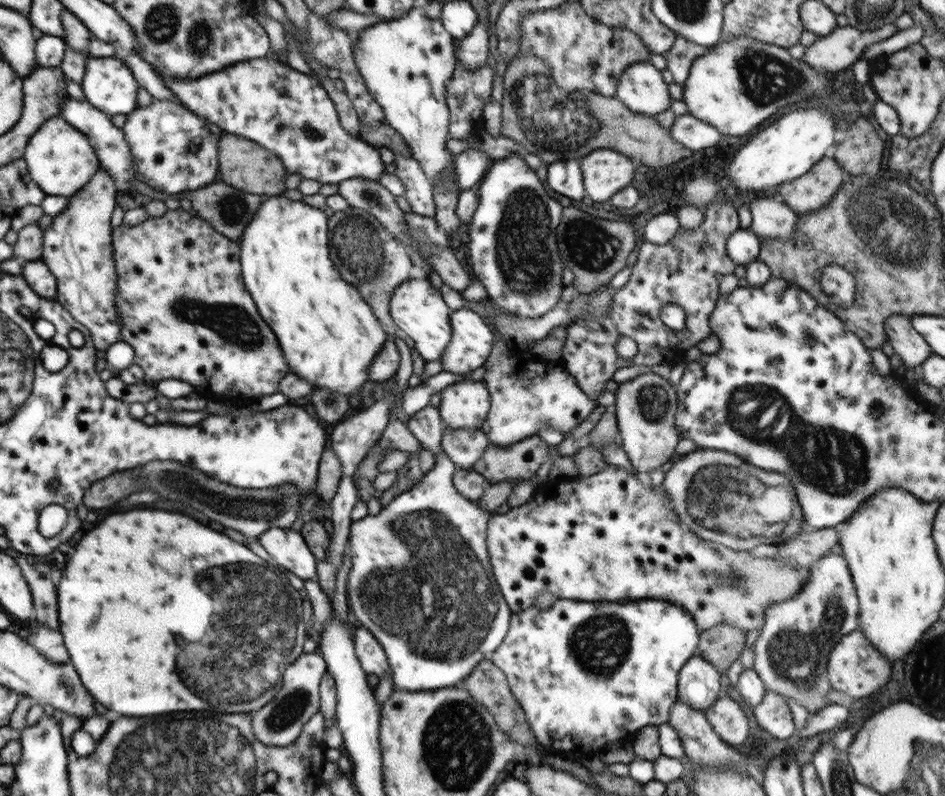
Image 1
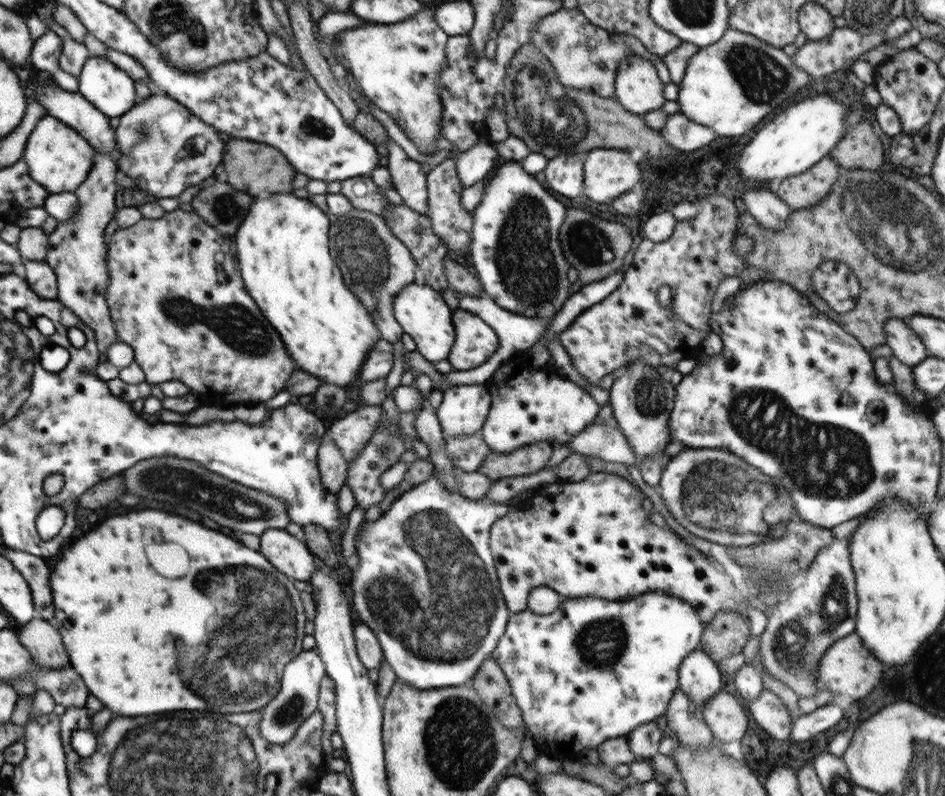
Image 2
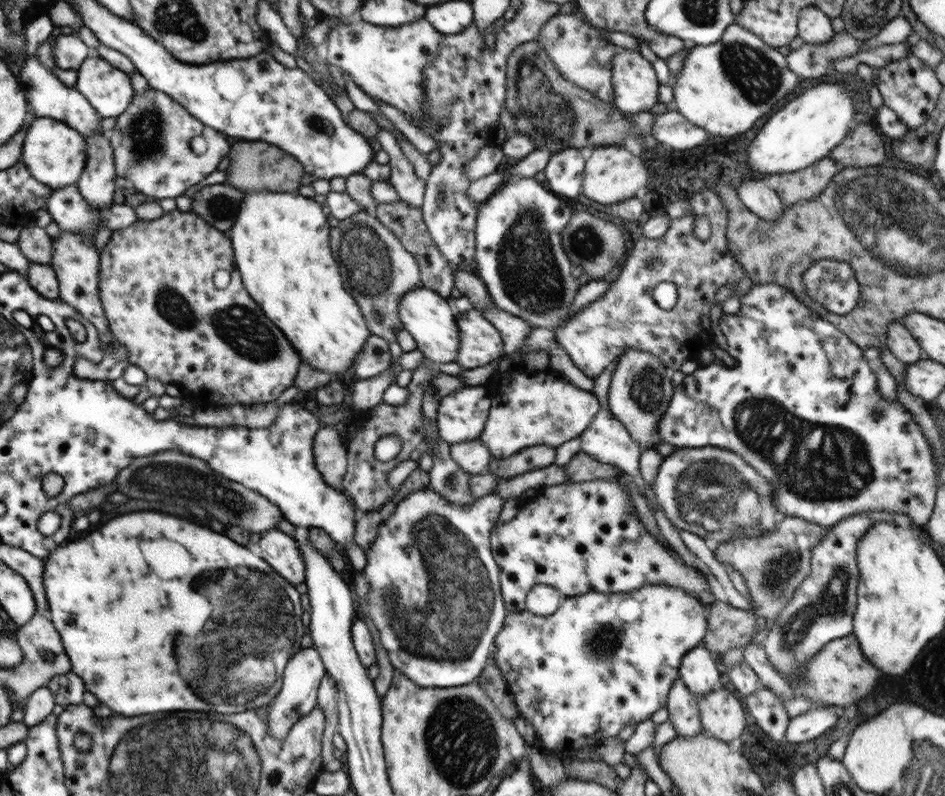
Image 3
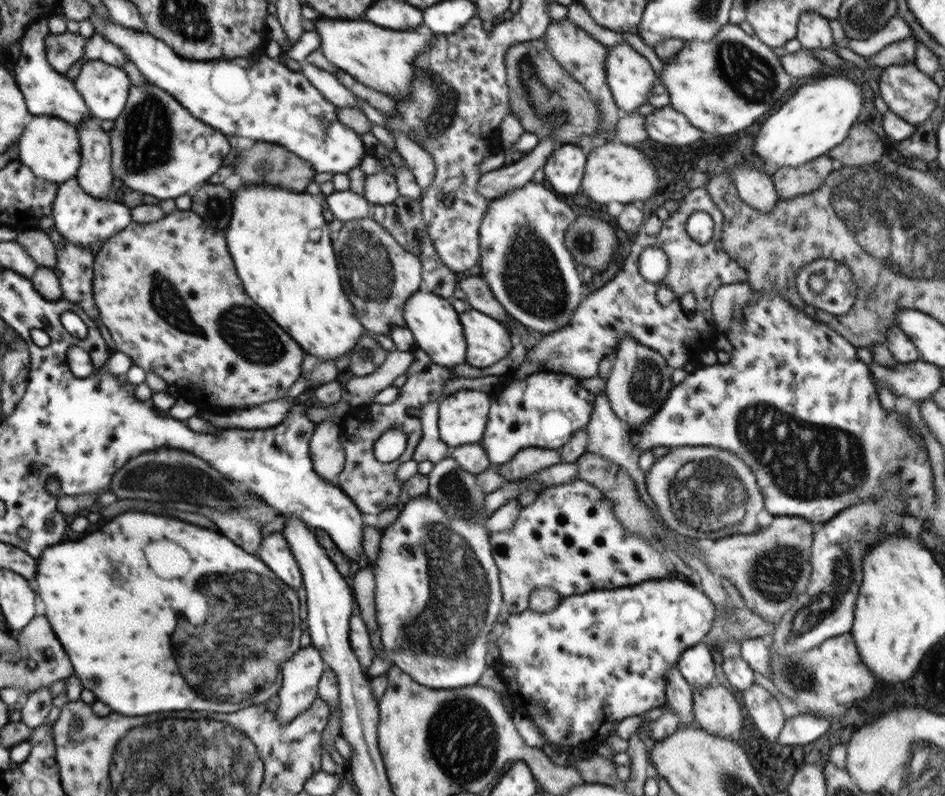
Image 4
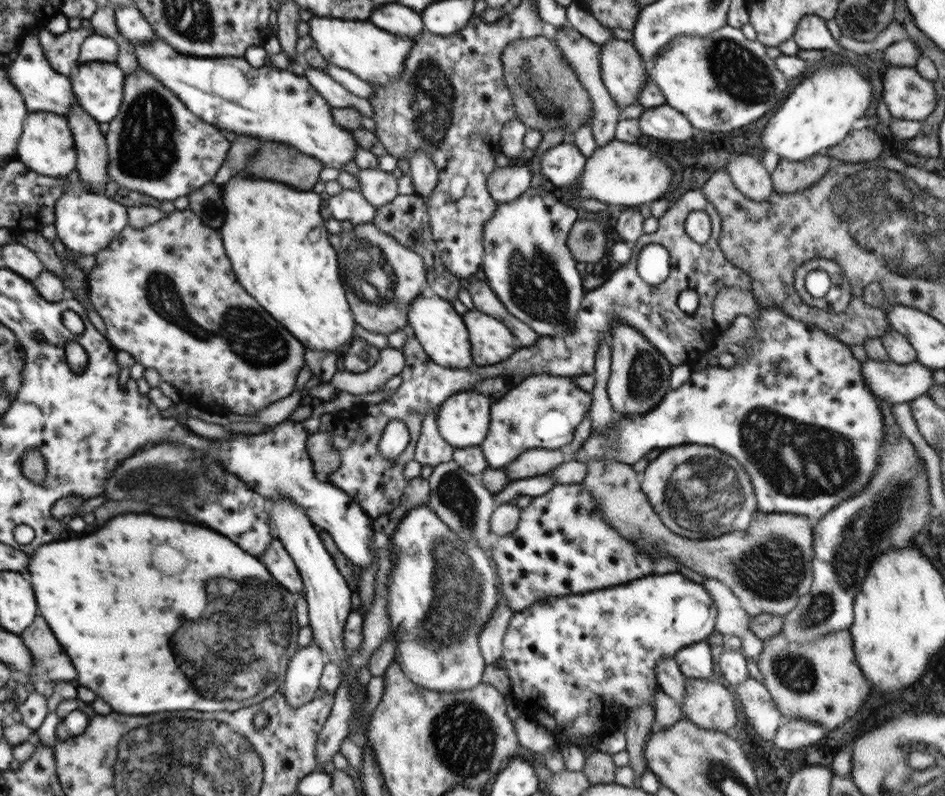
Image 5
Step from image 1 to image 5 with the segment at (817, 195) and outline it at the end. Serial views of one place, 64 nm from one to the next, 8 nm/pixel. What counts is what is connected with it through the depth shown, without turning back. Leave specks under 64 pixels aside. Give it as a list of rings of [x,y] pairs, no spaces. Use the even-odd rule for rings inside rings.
[[[818,153],[796,162],[780,158],[771,174],[773,190],[792,193],[810,188],[828,172],[830,159],[826,153]]]

